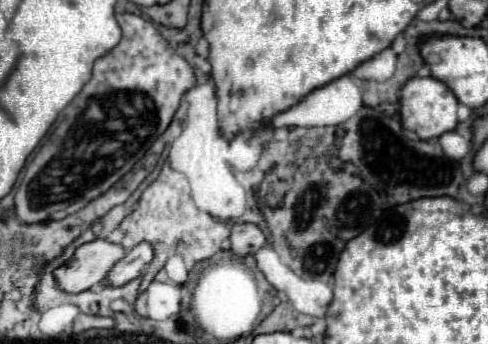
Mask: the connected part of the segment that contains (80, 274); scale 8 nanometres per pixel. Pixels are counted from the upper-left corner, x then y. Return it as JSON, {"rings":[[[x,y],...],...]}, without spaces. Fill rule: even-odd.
{"rings":[[[94,240],[88,244],[82,244],[72,260],[58,268],[54,272],[58,284],[62,290],[78,294],[78,292],[86,292],[92,286],[96,286],[96,282],[106,280],[108,272],[114,268],[114,264],[118,260],[122,260],[126,254],[126,250],[120,244],[112,244],[108,240]]]}

